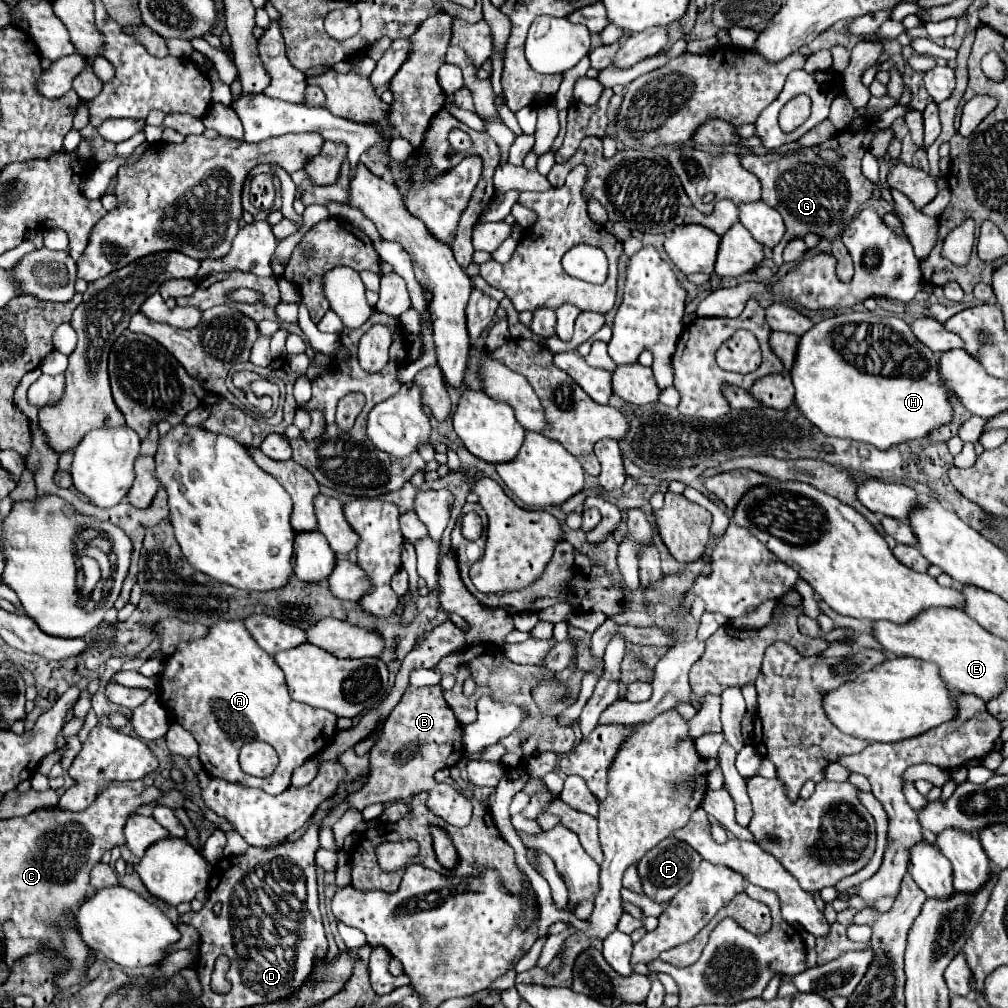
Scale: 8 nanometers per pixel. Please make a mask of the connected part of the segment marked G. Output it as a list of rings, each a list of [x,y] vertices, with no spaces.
[[[866,125],[864,131],[842,131],[838,135],[834,135],[830,141],[818,145],[818,147],[808,147],[808,149],[796,149],[796,165],[802,163],[818,163],[824,165],[824,161],[818,155],[820,149],[836,149],[840,151],[840,155],[844,157],[840,163],[826,163],[826,167],[830,167],[832,173],[814,173],[814,167],[782,167],[782,165],[766,165],[766,155],[740,155],[742,167],[752,171],[760,183],[762,183],[762,201],[768,203],[770,207],[774,207],[786,225],[786,233],[782,237],[782,241],[772,249],[772,261],[774,265],[782,265],[782,251],[786,247],[786,243],[790,239],[796,237],[804,237],[806,233],[816,233],[820,237],[828,237],[832,239],[832,255],[836,257],[836,275],[840,281],[848,283],[852,279],[852,259],[846,251],[846,247],[842,245],[840,239],[836,239],[836,235],[844,229],[844,225],[854,217],[854,213],[858,211],[858,207],[870,199],[874,185],[862,175],[860,171],[860,161],[864,157],[864,153],[870,147],[870,141],[874,139],[874,131],[868,131],[870,127]]]

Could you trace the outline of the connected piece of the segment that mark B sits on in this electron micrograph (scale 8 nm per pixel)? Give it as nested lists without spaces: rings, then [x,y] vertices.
[[[408,687],[400,703],[380,731],[380,739],[370,751],[370,775],[366,785],[348,795],[348,809],[362,811],[372,803],[410,801],[420,791],[430,791],[436,781],[434,773],[444,767],[454,767],[464,757],[460,723],[442,697],[440,687]]]

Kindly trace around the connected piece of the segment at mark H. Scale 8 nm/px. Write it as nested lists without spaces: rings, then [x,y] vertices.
[[[864,313],[838,315],[816,323],[800,337],[790,371],[796,389],[794,405],[798,411],[826,435],[870,443],[878,449],[924,437],[932,429],[948,423],[952,419],[952,405],[938,373],[938,355],[926,347],[920,345],[920,357],[928,361],[928,369],[918,377],[862,373],[842,357],[834,345],[834,331],[844,323],[862,323],[864,319]]]

